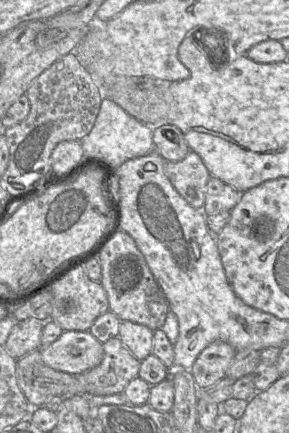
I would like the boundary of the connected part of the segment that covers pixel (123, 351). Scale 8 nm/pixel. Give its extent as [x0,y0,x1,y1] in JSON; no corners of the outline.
[77,337,141,395]

